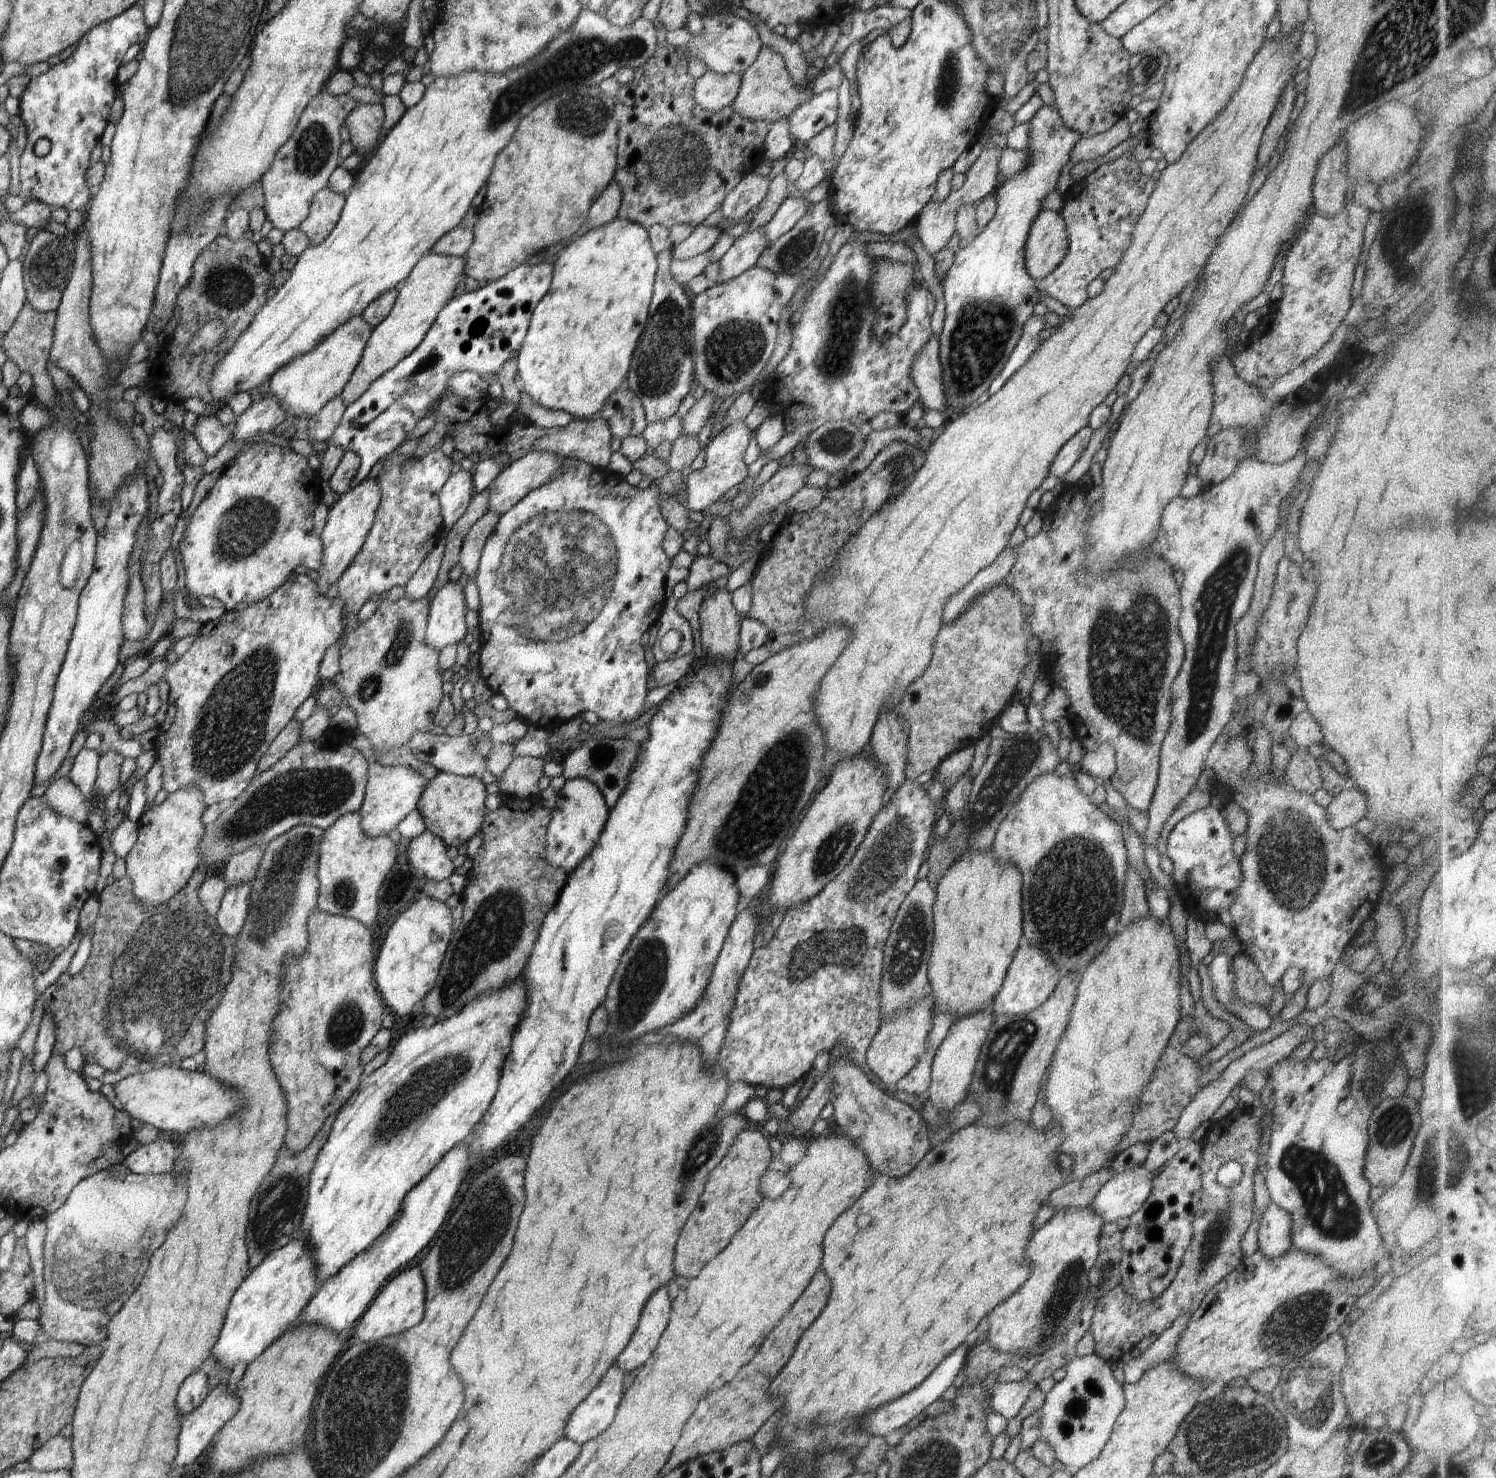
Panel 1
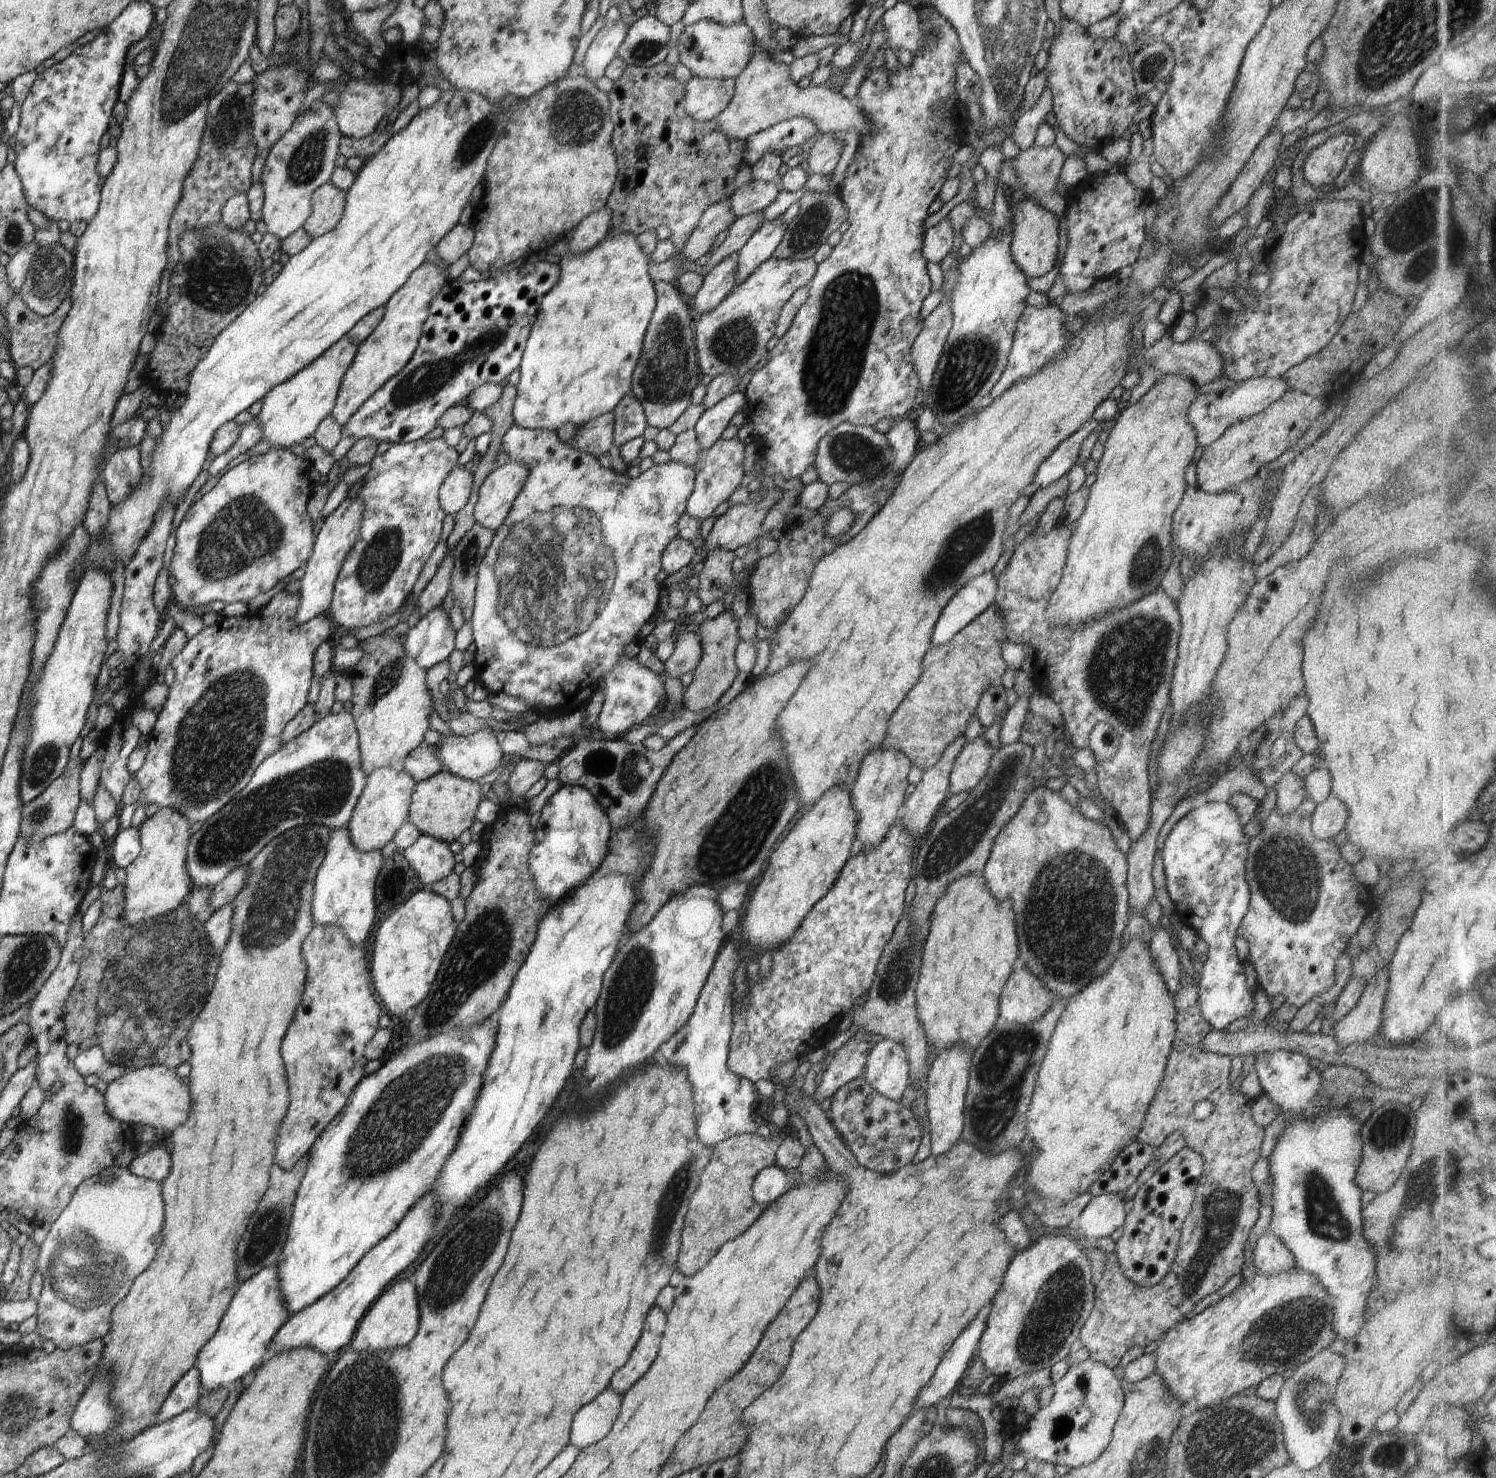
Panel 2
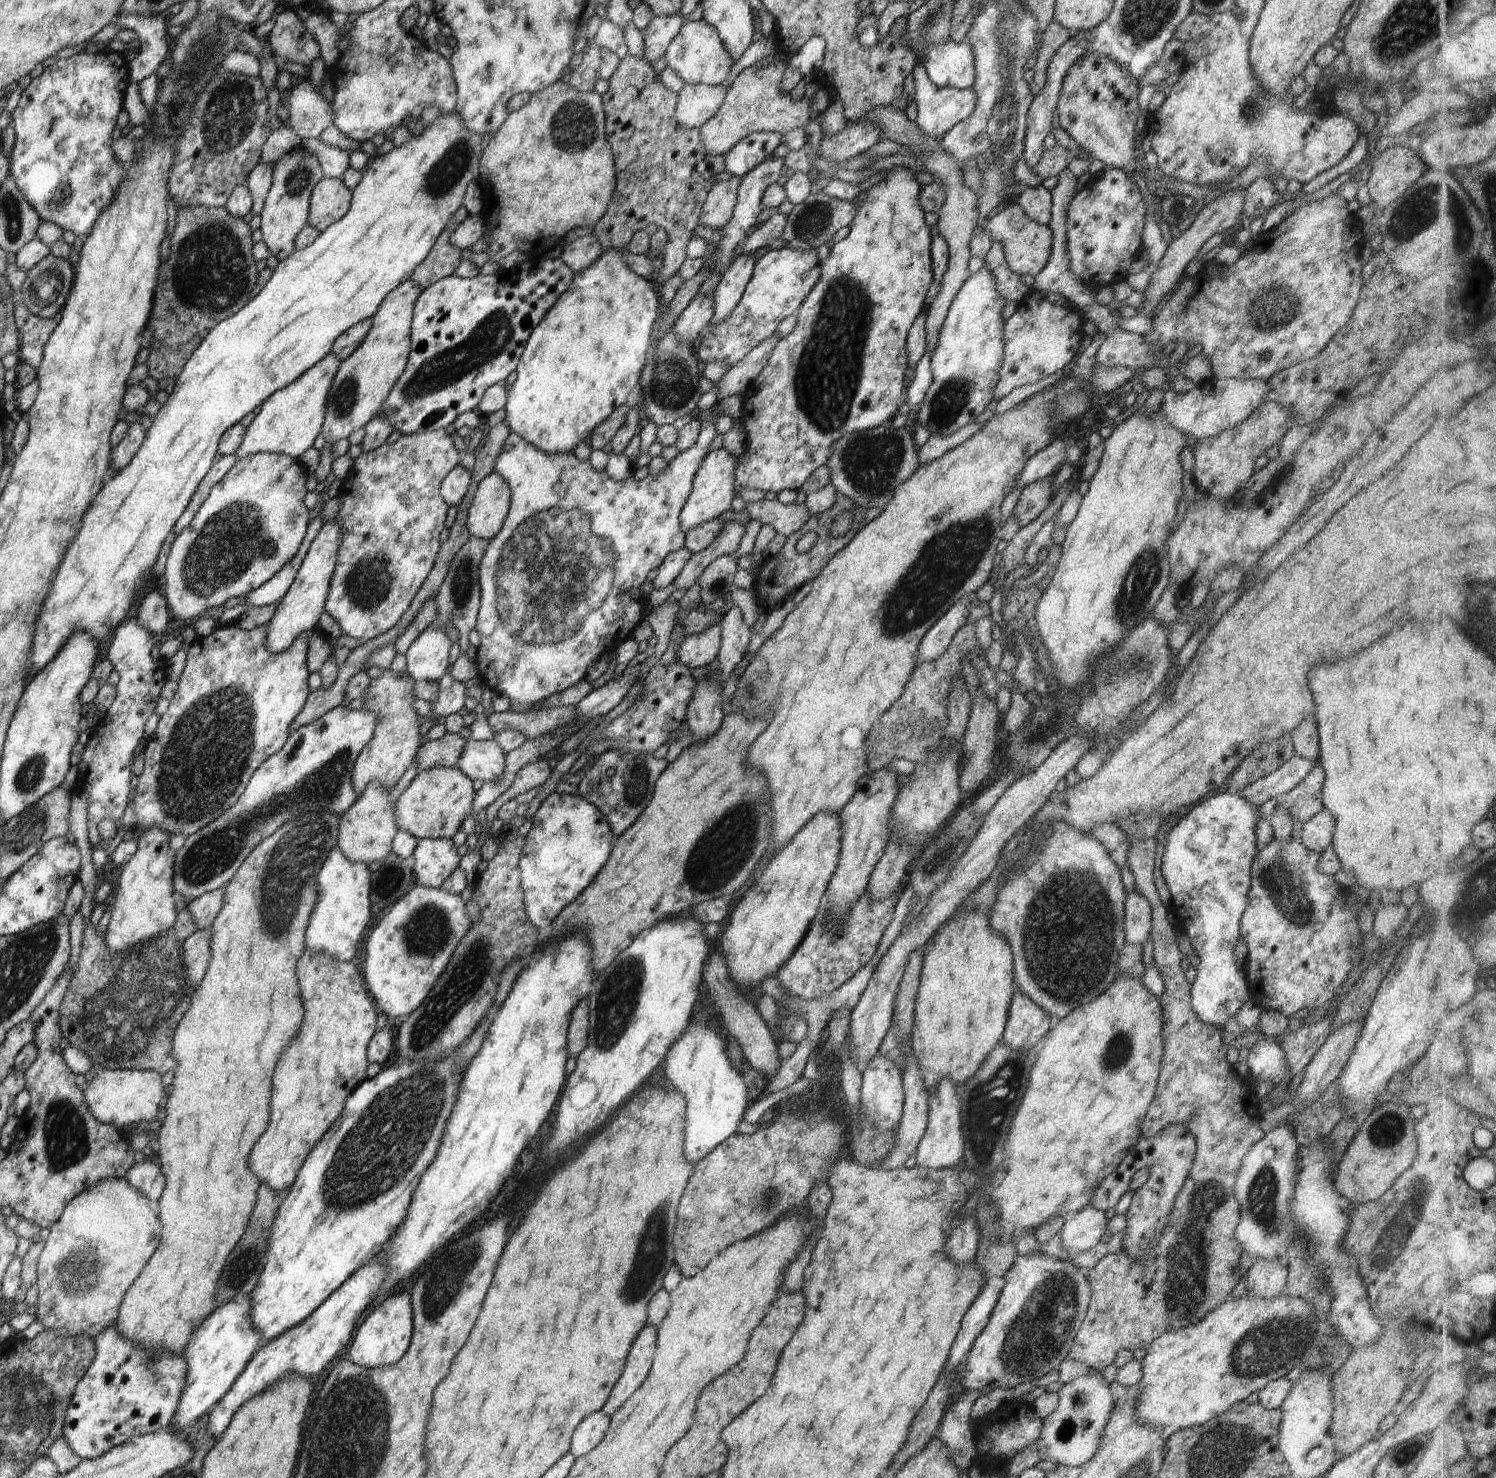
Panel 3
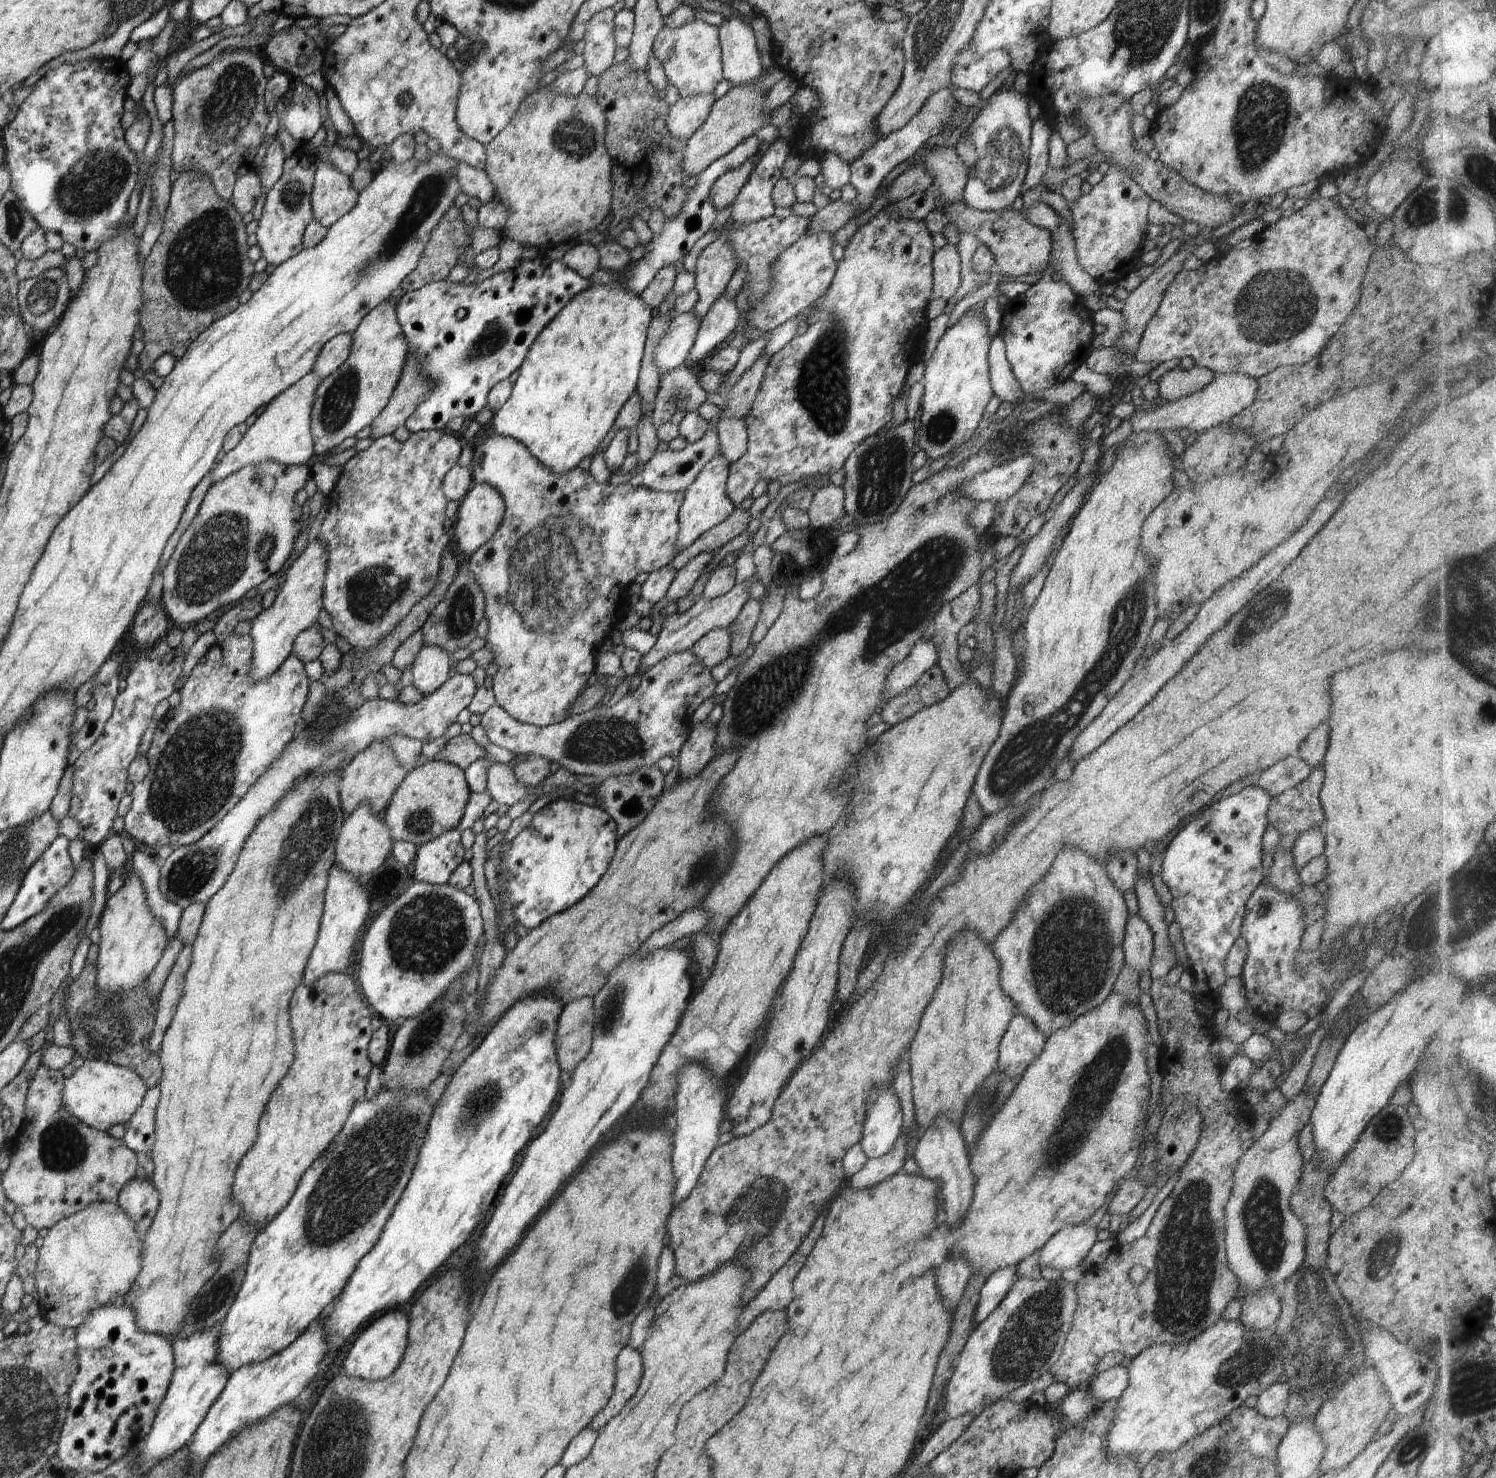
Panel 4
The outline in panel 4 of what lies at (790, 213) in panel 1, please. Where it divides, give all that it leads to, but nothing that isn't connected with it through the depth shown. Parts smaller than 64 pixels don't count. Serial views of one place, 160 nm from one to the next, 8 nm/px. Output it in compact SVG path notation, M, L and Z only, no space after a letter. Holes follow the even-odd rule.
M726 290L720 298L711 304L710 310L701 318L690 358L704 367L711 351L726 340L735 329L740 327L740 314L735 299L728 298Z

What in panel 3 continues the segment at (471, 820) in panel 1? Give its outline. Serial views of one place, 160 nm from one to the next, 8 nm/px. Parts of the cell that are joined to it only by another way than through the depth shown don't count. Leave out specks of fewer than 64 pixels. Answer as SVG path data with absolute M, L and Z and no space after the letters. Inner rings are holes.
M436 766L418 770L414 780L395 803L396 826L418 840L452 839L472 813L475 792L472 779L465 776L460 768Z

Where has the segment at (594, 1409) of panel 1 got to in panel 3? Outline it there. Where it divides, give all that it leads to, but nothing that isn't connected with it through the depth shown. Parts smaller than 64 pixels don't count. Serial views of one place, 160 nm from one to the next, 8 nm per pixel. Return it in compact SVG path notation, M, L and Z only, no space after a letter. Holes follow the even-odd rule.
M596 1412L596 1414L590 1414L586 1416L586 1420L582 1420L572 1436L572 1454L582 1456L586 1452L590 1452L606 1434L608 1430L608 1422L610 1418L604 1416L604 1412Z

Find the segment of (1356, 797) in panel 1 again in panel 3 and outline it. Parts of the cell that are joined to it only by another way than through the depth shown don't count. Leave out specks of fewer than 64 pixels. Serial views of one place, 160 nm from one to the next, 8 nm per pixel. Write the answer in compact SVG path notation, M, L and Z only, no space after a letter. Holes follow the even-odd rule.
M1326 808L1304 823L1298 838L1306 850L1322 853L1333 840L1334 816Z

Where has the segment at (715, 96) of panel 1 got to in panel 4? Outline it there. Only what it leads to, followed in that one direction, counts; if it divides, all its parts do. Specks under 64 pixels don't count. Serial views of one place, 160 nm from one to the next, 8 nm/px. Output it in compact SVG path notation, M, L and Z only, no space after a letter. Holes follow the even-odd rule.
M712 93L679 97L669 108L665 127L673 137L688 140L706 122L715 100Z

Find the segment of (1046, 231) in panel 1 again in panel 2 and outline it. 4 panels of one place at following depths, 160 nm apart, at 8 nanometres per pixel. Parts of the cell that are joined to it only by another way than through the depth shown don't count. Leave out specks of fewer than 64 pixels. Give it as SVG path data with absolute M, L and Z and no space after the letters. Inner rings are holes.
M1026 198L1012 206L1011 253L1014 262L1026 276L1040 278L1059 265L1062 246L1060 244L1059 218L1049 210Z

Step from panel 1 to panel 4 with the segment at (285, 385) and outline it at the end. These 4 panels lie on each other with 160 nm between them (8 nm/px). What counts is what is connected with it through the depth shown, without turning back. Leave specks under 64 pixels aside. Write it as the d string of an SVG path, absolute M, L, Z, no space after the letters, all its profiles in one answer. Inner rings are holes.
M310 371L296 384L281 392L266 406L264 412L257 416L254 424L248 427L242 440L234 450L229 450L212 470L213 483L222 480L229 474L240 470L243 466L257 462L273 460L285 465L305 465L312 455L313 438L311 431L311 412L313 409L316 389L321 383L319 376Z

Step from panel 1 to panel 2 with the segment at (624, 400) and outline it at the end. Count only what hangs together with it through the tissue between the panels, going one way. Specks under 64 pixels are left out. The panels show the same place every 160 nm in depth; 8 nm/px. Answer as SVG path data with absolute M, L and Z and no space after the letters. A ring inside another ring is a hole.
M632 394L622 397L613 410L613 442L619 447L629 440L643 436L648 426L641 402Z

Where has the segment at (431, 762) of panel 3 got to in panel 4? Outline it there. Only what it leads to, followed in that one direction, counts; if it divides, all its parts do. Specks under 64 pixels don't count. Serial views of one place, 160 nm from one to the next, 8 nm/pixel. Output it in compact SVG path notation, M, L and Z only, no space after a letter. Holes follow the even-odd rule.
M468 733L460 734L447 741L447 744L436 757L437 760L448 761L466 770L475 760L486 756L483 749Z

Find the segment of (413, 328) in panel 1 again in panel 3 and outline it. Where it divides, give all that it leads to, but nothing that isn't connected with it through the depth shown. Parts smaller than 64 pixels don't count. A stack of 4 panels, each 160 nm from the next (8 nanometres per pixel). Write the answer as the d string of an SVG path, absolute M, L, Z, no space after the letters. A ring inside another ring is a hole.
M410 279L392 290L380 304L376 315L370 319L372 327L364 342L341 362L328 390L324 423L320 430L326 444L333 445L342 439L348 439L353 432L364 428L380 410L390 390L404 373L410 353L412 310L422 290Z

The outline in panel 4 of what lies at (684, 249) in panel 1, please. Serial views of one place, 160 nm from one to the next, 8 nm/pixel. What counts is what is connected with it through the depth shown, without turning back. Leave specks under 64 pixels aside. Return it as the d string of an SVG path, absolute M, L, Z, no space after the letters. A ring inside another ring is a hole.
M746 160L734 170L726 171L711 186L708 198L717 211L730 207L750 173L754 170L756 160Z

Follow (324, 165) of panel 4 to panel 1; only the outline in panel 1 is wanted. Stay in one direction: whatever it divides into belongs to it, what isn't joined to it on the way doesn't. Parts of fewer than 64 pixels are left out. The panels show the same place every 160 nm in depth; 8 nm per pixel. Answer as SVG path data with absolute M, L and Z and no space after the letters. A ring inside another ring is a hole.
M326 188L319 190L311 200L308 218L299 229L309 238L309 246L324 242L336 226L345 203L345 196Z

